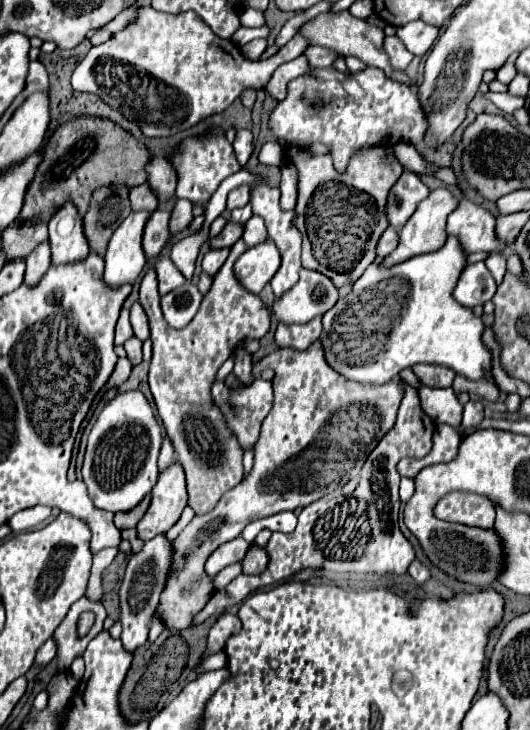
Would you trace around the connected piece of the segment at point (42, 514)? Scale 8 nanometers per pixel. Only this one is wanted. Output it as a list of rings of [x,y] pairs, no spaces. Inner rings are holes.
[[[36,506],[36,508],[26,508],[24,512],[18,512],[16,516],[12,516],[12,520],[8,524],[14,532],[22,532],[22,530],[30,530],[36,524],[44,522],[48,516],[50,516],[48,506]]]

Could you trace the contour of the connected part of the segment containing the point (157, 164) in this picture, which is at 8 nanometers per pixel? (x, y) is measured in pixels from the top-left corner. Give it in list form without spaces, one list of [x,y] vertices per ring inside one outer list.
[[[154,158],[148,164],[148,184],[156,188],[160,200],[168,200],[176,190],[176,172],[166,158]]]

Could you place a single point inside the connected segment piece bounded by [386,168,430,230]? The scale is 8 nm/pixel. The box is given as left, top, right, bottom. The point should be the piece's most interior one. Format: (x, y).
(409, 191)

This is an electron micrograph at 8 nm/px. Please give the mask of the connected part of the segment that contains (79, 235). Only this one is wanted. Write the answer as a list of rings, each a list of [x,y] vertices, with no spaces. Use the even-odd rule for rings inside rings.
[[[66,202],[56,216],[48,222],[52,262],[68,264],[72,260],[84,260],[88,256],[88,240],[82,228],[82,216],[78,214],[74,202]]]

